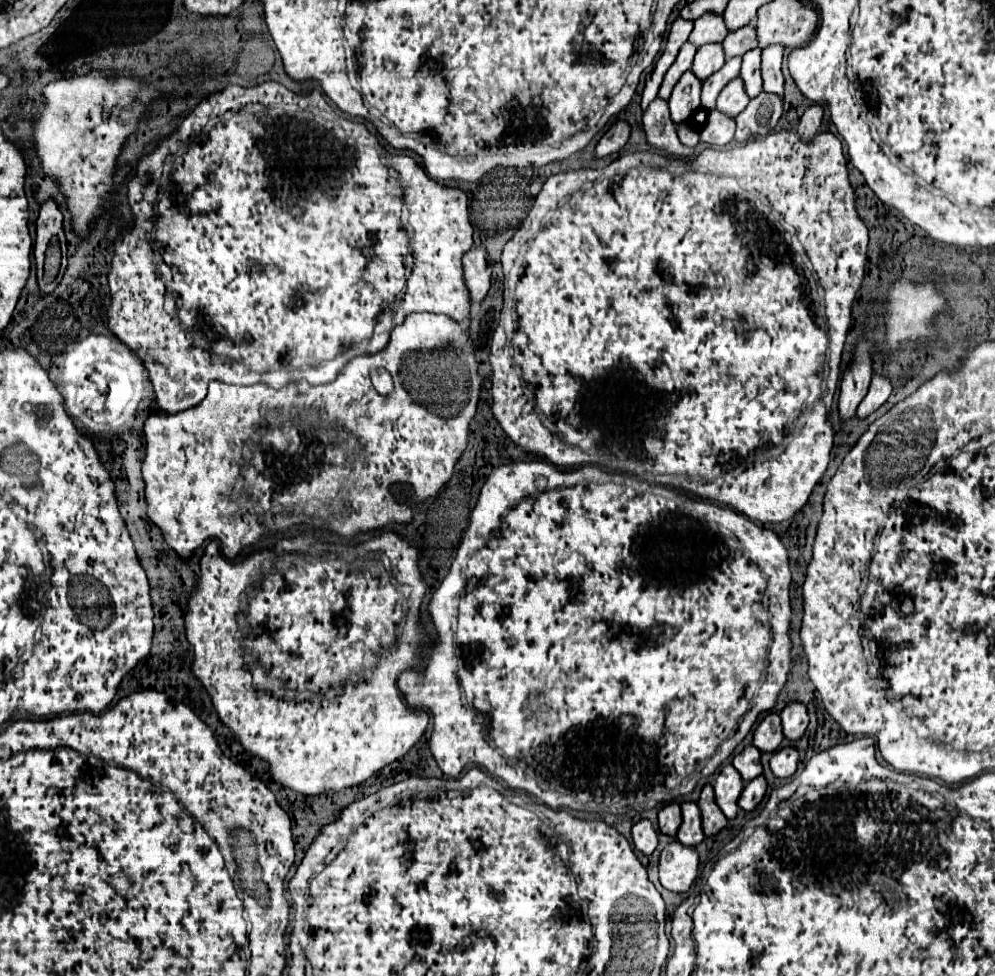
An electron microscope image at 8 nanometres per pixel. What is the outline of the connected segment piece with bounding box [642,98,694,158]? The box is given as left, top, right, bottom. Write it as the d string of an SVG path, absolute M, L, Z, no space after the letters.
M656 98L642 116L642 128L652 150L662 150L676 158L694 158L694 150L678 142L676 126L670 122L668 102L660 102L660 98Z

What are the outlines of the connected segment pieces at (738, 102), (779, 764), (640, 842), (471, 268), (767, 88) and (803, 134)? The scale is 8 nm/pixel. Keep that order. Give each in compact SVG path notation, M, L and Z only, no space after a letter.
M738 78L734 82L730 82L718 96L718 104L716 108L726 114L728 118L736 118L746 106L748 106L750 98L746 98L746 92L742 90L742 82L738 82Z
M782 748L772 754L770 770L776 778L790 778L798 766L798 752L794 748Z
M640 820L640 822L634 824L634 828L632 828L632 840L634 840L636 850L640 850L644 856L650 856L656 850L656 846L658 846L658 834L652 828L650 820Z
M474 246L464 256L464 284L470 292L470 302L480 304L490 290L490 266L482 246Z
M770 46L762 52L762 90L768 94L784 96L784 78L782 78L782 56L784 46Z
M812 106L804 112L800 124L798 124L798 136L804 142L812 142L814 136L820 130L820 122L822 122L822 106Z

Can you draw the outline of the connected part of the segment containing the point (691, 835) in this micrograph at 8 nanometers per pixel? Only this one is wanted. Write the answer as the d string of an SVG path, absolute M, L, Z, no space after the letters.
M694 802L682 804L682 826L678 830L676 840L684 846L698 846L704 840L704 832L700 828L700 810Z

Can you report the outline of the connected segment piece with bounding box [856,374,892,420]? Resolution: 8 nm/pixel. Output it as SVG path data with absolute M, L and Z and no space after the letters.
M874 374L874 376L872 376L870 390L868 390L866 398L860 402L856 416L858 416L860 420L866 418L866 416L870 416L874 410L878 410L878 408L888 400L890 392L892 392L892 386L890 386L888 378L880 376L880 374Z

